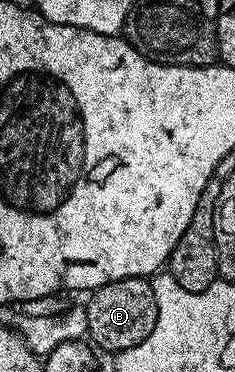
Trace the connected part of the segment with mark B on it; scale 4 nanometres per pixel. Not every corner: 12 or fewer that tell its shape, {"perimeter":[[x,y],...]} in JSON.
{"perimeter":[[149,278],[103,284],[87,300],[94,347],[146,340],[159,308]]}

